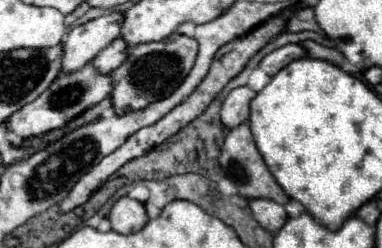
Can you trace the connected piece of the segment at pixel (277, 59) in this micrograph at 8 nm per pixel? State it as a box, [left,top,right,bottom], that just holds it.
[260,44,308,76]

